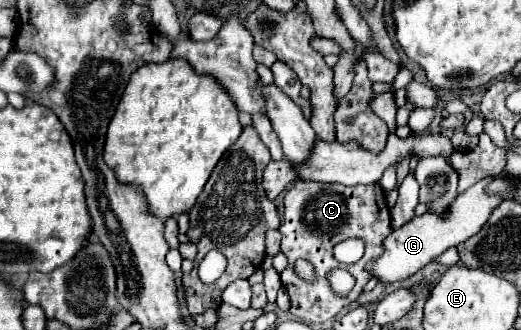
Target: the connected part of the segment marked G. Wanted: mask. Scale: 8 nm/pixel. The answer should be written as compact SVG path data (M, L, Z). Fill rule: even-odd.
M482 179L476 185L472 185L470 189L466 189L462 195L458 195L446 215L438 217L428 211L420 217L414 217L400 229L392 231L392 235L384 241L384 255L368 265L372 275L376 275L380 281L386 281L386 283L404 281L406 277L414 275L424 265L428 265L436 255L440 255L448 247L456 247L460 241L466 241L468 237L476 235L482 229L482 225L486 223L486 219L490 217L492 209L502 201L500 197L486 193L488 183L490 183L490 179Z

